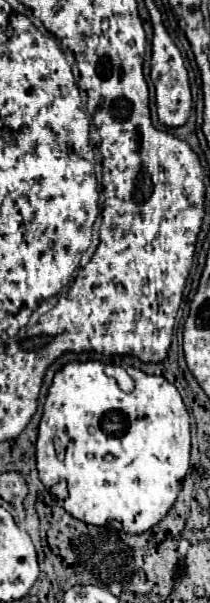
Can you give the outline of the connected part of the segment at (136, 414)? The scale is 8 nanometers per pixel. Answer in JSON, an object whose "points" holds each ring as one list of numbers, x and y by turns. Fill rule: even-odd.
{"points":[[99,361,69,363,55,373,39,425,37,471,47,489,61,479,67,481,69,497,61,501,61,507,75,519,97,527,119,521,125,533,137,535,155,527,175,505,183,477,189,471,191,433,189,413,175,385,165,377,151,377,133,367,129,367,129,375,135,381,135,389,123,393,117,381,105,375,105,365],[53,439,59,439,67,449,63,461,57,461]]}

